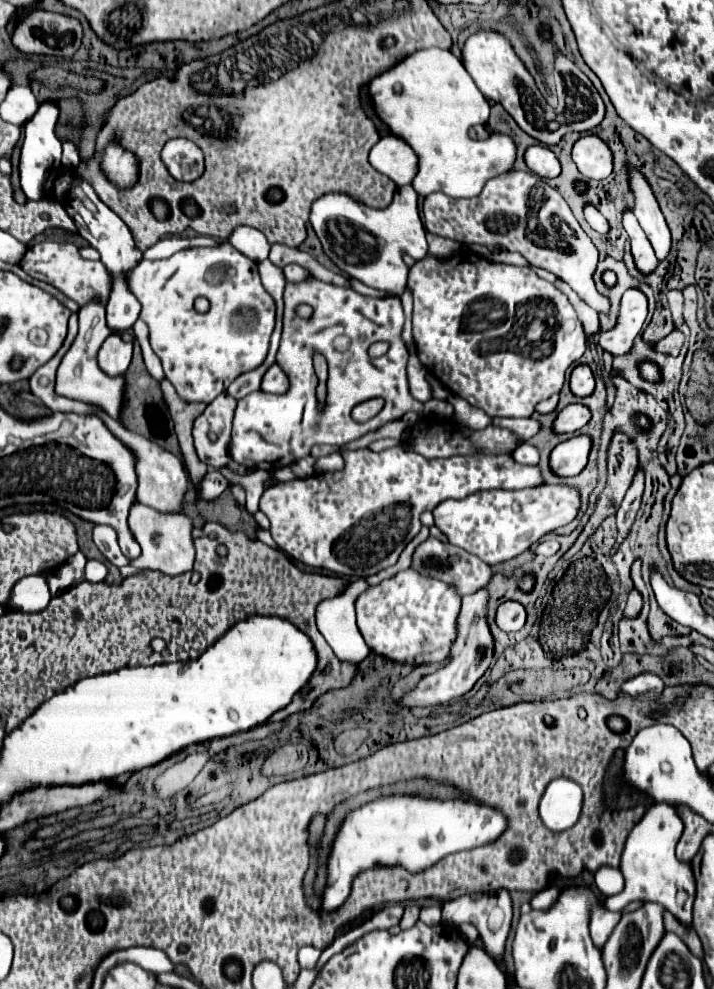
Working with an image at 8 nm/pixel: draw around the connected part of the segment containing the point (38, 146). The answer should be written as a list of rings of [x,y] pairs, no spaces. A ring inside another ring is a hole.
[[[45,101],[39,105],[39,111],[31,119],[31,125],[25,125],[25,141],[21,147],[19,173],[21,173],[21,189],[33,201],[39,201],[45,191],[47,177],[61,166],[62,143],[55,135],[55,125],[59,119],[59,105],[53,101]]]

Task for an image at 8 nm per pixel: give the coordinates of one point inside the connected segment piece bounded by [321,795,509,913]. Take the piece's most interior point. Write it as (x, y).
(413, 832)

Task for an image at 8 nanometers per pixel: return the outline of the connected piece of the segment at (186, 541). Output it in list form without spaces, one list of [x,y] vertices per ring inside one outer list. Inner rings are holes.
[[[135,503],[129,513],[129,529],[135,535],[137,543],[141,545],[143,553],[133,561],[135,567],[139,569],[149,569],[149,571],[161,571],[165,575],[181,575],[193,569],[195,561],[195,545],[193,545],[193,521],[187,515],[165,515],[159,513],[147,505]]]

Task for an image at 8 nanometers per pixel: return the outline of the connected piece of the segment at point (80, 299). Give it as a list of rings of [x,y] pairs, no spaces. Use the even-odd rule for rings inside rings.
[[[53,241],[35,243],[27,249],[27,253],[25,253],[25,257],[21,259],[19,265],[33,279],[55,285],[59,291],[63,291],[67,297],[71,297],[79,305],[85,305],[95,295],[101,297],[103,303],[107,303],[107,295],[109,295],[109,289],[111,289],[111,277],[109,277],[105,265],[101,261],[83,259],[79,255],[79,249],[73,243],[53,243]]]

